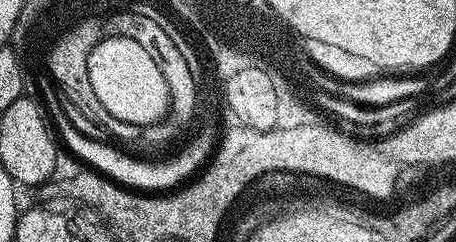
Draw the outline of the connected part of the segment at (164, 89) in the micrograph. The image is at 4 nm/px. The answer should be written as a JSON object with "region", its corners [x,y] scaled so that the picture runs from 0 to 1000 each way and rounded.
{"region":[[[221,149],[219,169],[204,186],[193,231],[197,293],[197,360],[206,360],[206,393],[215,393],[215,426],[250,492],[268,492],[296,517],[336,517],[368,475],[368,360],[325,215],[309,198],[292,161]]]}

